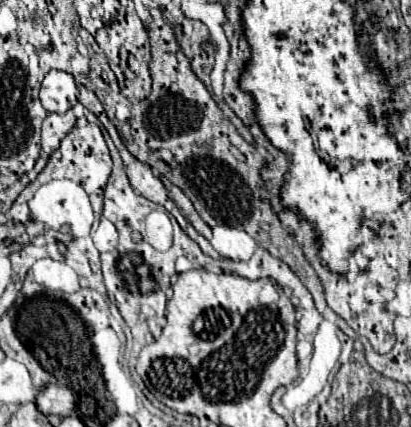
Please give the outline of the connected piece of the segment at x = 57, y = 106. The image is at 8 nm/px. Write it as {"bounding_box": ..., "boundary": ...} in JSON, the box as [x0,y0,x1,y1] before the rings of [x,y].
{"bounding_box":[41,70,77,114],"boundary":[[[51,70],[41,82],[41,104],[49,112],[65,114],[77,102],[77,86],[71,74],[63,70]]]}

